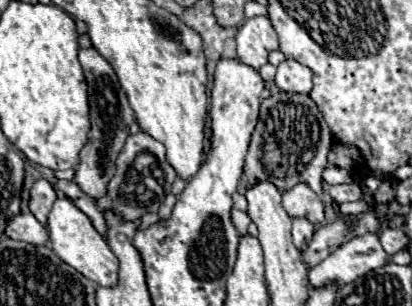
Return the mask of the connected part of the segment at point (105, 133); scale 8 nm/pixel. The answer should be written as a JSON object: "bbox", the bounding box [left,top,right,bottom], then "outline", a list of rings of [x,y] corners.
{"bbox":[73,50,135,200],"outline":[[[79,50],[79,62],[85,70],[85,80],[89,84],[89,118],[91,118],[91,130],[89,138],[79,154],[79,166],[73,176],[73,184],[81,188],[83,194],[87,194],[93,200],[99,200],[107,194],[107,184],[115,174],[115,160],[119,152],[123,150],[125,138],[129,136],[129,126],[135,120],[135,114],[129,106],[129,100],[125,92],[119,86],[117,74],[111,68],[111,64],[95,50]]]}

